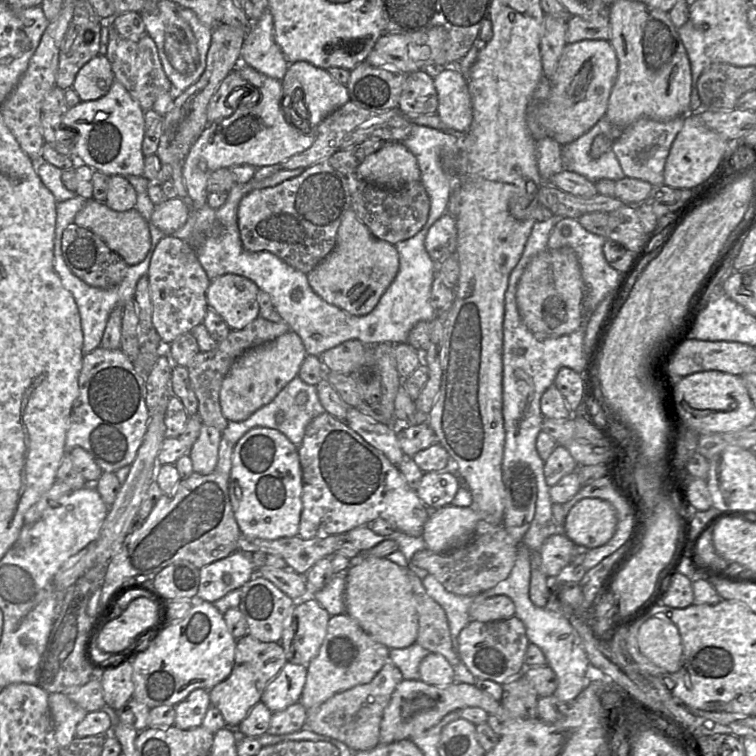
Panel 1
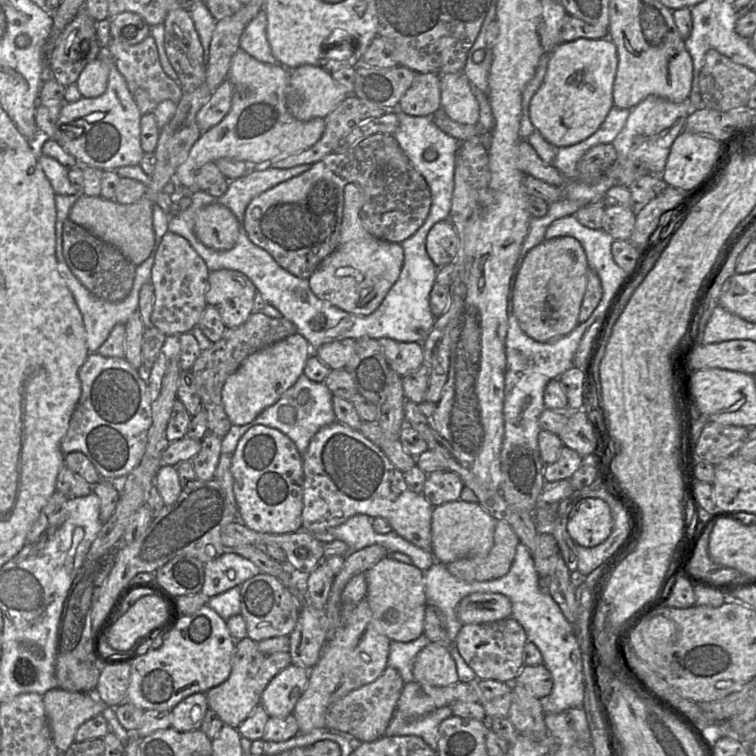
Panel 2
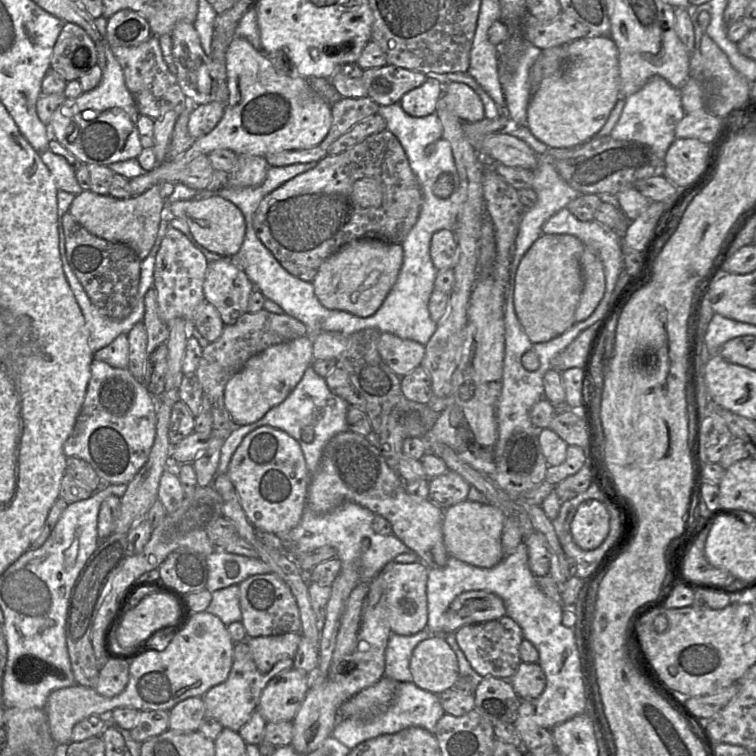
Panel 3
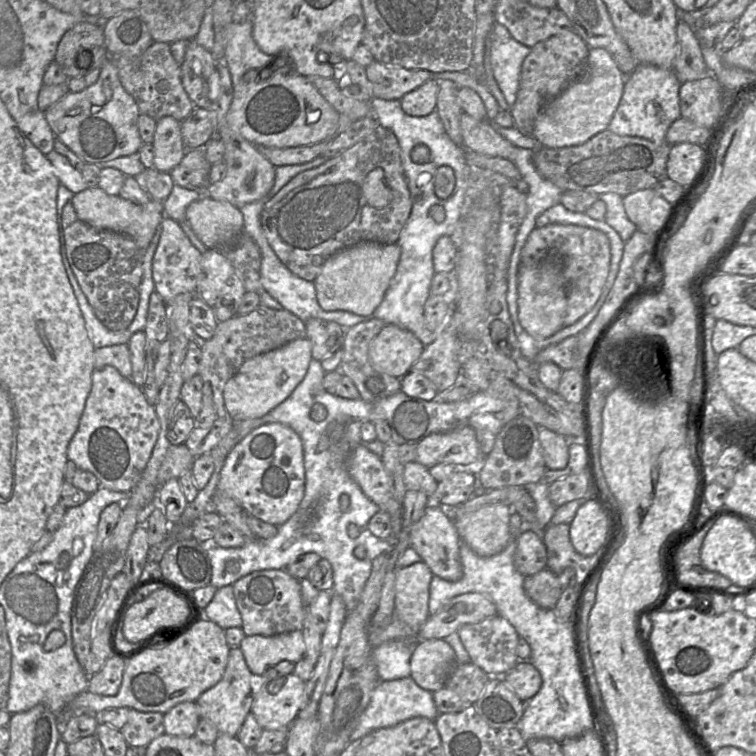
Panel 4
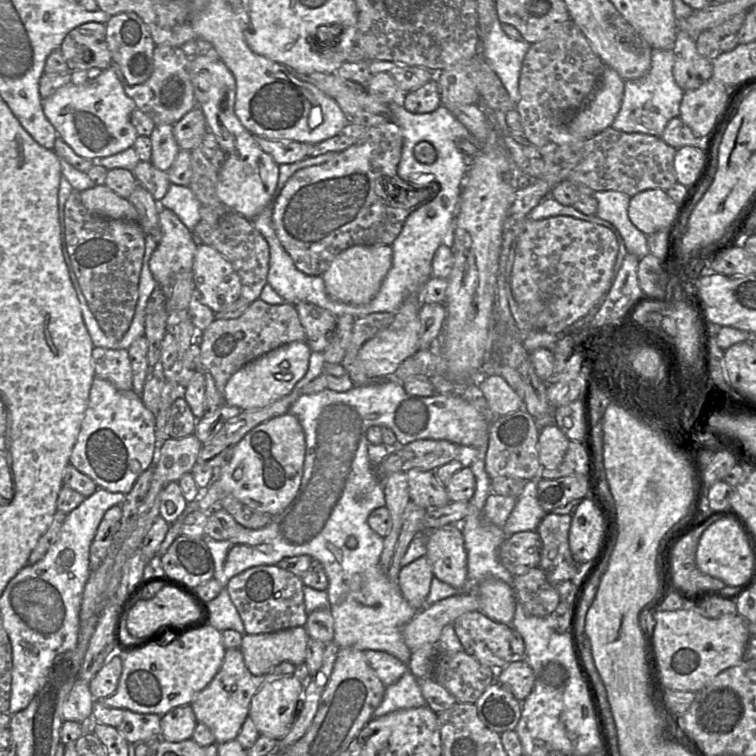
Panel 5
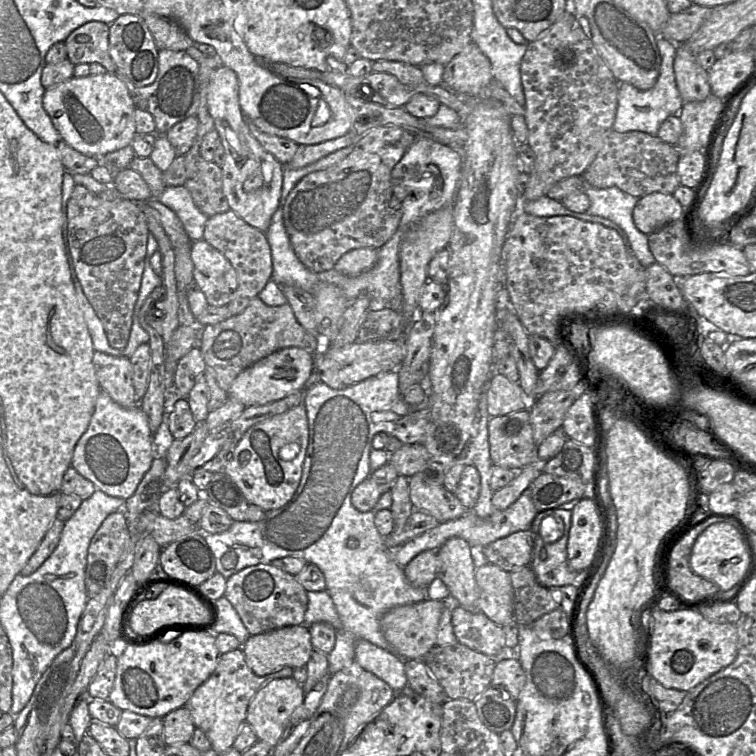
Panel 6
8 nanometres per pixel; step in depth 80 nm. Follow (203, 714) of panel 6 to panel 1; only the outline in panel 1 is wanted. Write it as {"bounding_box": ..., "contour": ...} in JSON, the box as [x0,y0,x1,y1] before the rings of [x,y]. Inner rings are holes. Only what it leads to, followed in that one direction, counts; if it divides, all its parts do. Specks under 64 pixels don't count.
{"bounding_box":[209,634,287,727],"contour":[[[250,634],[237,639],[235,662],[230,675],[209,690],[211,706],[221,712],[226,727],[239,727],[250,710],[261,702],[262,694],[269,683],[287,663],[285,652],[280,643],[261,642]]]}

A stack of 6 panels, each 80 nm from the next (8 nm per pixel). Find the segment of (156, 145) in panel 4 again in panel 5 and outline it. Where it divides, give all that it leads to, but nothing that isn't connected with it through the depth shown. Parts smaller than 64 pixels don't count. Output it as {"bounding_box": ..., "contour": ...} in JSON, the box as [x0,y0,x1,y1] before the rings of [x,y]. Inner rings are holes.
{"bounding_box":[150,124,180,172],"contour":[[[170,124],[157,125],[150,139],[152,141],[151,163],[159,170],[167,172],[180,152]]]}

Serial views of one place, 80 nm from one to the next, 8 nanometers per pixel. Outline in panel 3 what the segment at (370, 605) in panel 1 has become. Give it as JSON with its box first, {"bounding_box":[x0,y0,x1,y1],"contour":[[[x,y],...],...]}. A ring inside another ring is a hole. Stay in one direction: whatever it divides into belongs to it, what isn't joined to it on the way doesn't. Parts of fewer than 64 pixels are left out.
{"bounding_box":[381,561,429,636],"contour":[[[421,561],[412,564],[389,562],[381,571],[384,579],[386,617],[392,633],[410,636],[427,629],[427,581],[429,568]]]}

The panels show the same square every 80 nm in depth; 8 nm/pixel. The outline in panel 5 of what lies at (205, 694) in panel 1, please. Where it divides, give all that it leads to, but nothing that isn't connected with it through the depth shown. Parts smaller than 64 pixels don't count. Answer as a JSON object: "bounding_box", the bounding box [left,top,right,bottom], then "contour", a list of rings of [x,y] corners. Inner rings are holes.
{"bounding_box":[161,705,197,742],"contour":[[[190,705],[176,707],[161,717],[161,738],[168,742],[192,739],[197,723]]]}

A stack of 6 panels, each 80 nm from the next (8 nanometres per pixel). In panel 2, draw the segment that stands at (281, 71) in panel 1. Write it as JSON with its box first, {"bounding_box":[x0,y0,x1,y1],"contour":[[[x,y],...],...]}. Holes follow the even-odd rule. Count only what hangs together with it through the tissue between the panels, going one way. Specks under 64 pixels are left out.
{"bounding_box":[240,7,277,64],"contour":[[[264,7],[250,21],[240,37],[240,48],[267,64],[277,64],[267,40],[267,15]]]}

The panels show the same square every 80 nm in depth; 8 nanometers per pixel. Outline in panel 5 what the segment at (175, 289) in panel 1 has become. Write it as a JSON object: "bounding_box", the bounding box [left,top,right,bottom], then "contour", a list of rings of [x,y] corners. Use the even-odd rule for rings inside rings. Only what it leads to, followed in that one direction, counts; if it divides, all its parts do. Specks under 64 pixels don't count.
{"bounding_box":[149,209,197,289],"contour":[[[160,209],[159,224],[161,228],[161,239],[149,260],[151,273],[161,289],[172,288],[175,276],[181,270],[192,271],[197,244],[192,238],[190,231],[179,219],[179,217],[169,209]]]}

